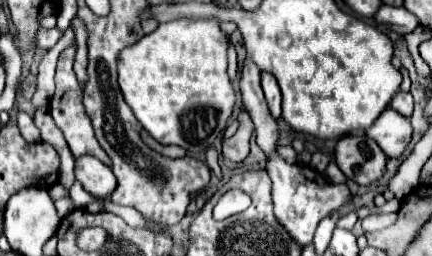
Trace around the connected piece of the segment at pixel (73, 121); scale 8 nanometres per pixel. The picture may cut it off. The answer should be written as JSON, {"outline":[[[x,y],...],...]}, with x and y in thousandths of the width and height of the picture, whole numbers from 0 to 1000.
{"outline":[[[174,180],[146,195],[141,219],[137,219],[132,289],[127,289],[127,336],[132,336],[132,344],[127,344],[127,367],[123,367],[118,406],[113,406],[113,414],[118,414],[118,453],[123,453],[127,484],[141,500],[141,516],[150,523],[150,547],[155,547],[160,582],[169,594],[174,617],[183,617],[183,609],[192,609],[192,602],[211,602],[211,609],[229,617],[238,641],[257,648],[257,625],[252,625],[252,609],[234,586],[234,570],[229,570],[229,555],[225,555],[225,539],[220,539],[211,469],[201,461],[201,445],[197,445],[197,430],[192,430],[192,398],[188,398],[188,383],[192,383],[192,344],[188,344],[188,328],[178,320],[174,281],[169,281],[169,219],[174,219]]]}

